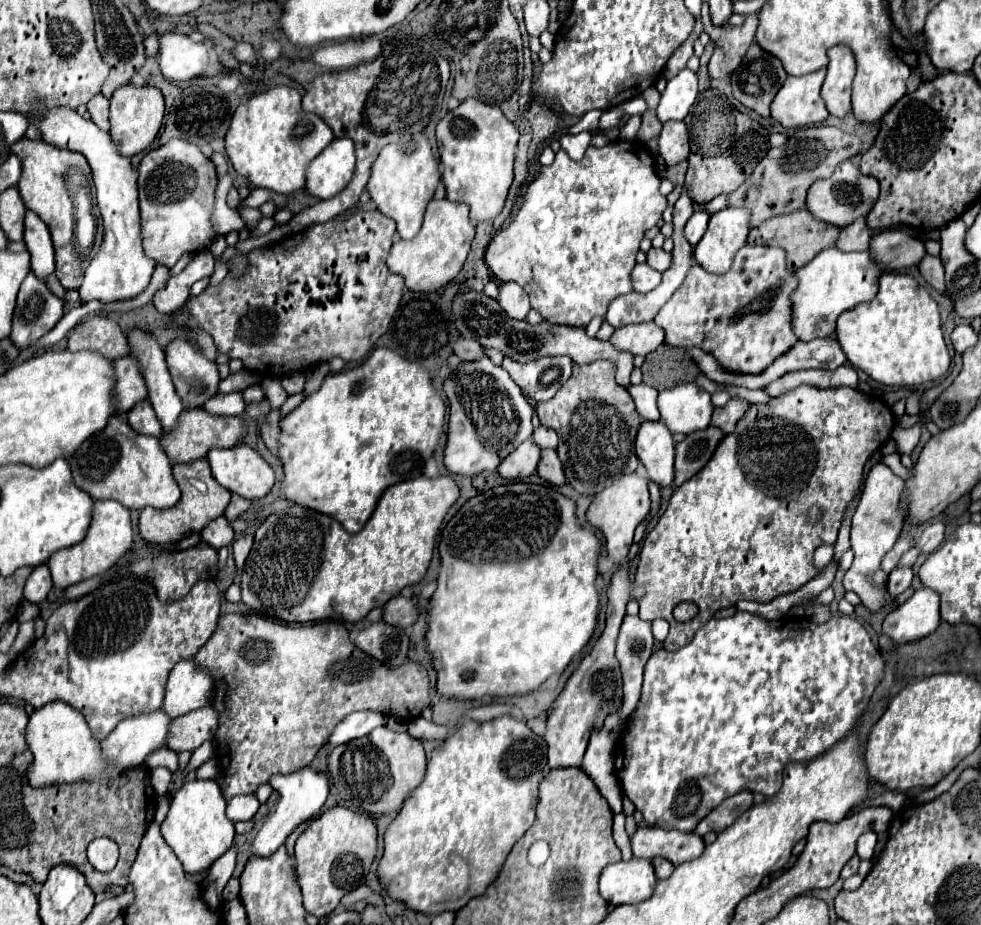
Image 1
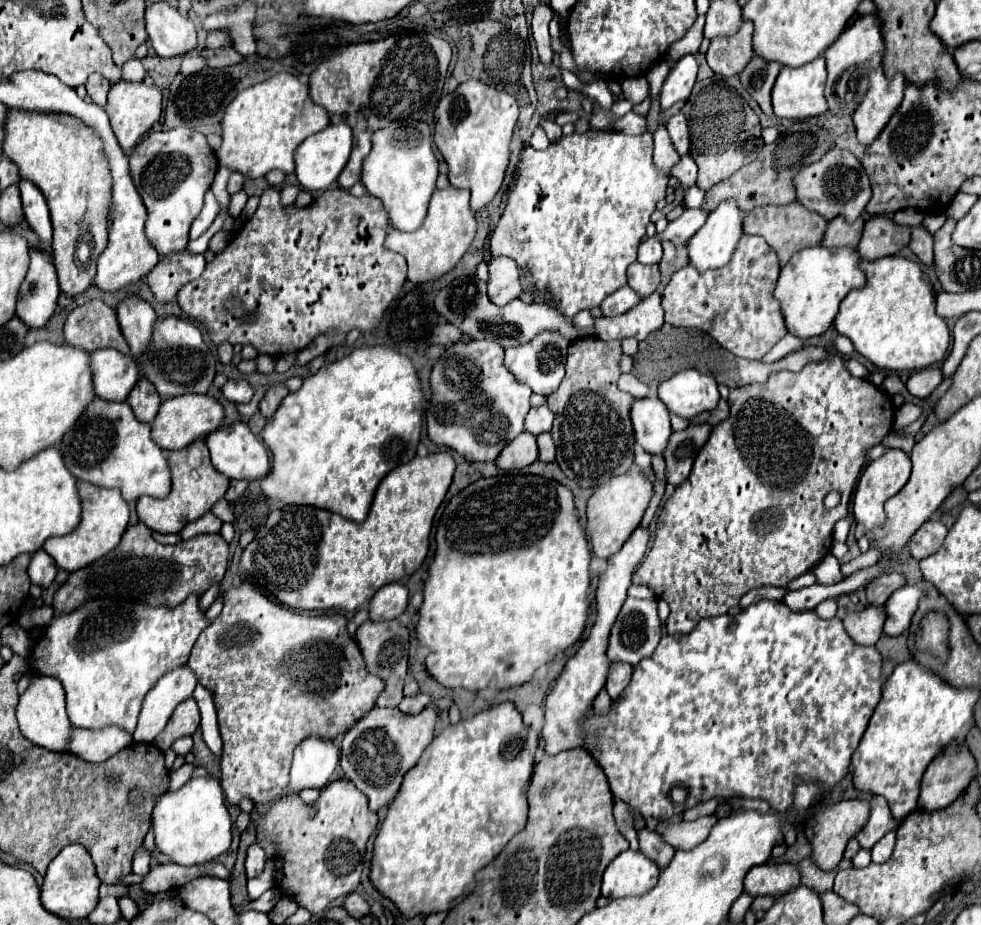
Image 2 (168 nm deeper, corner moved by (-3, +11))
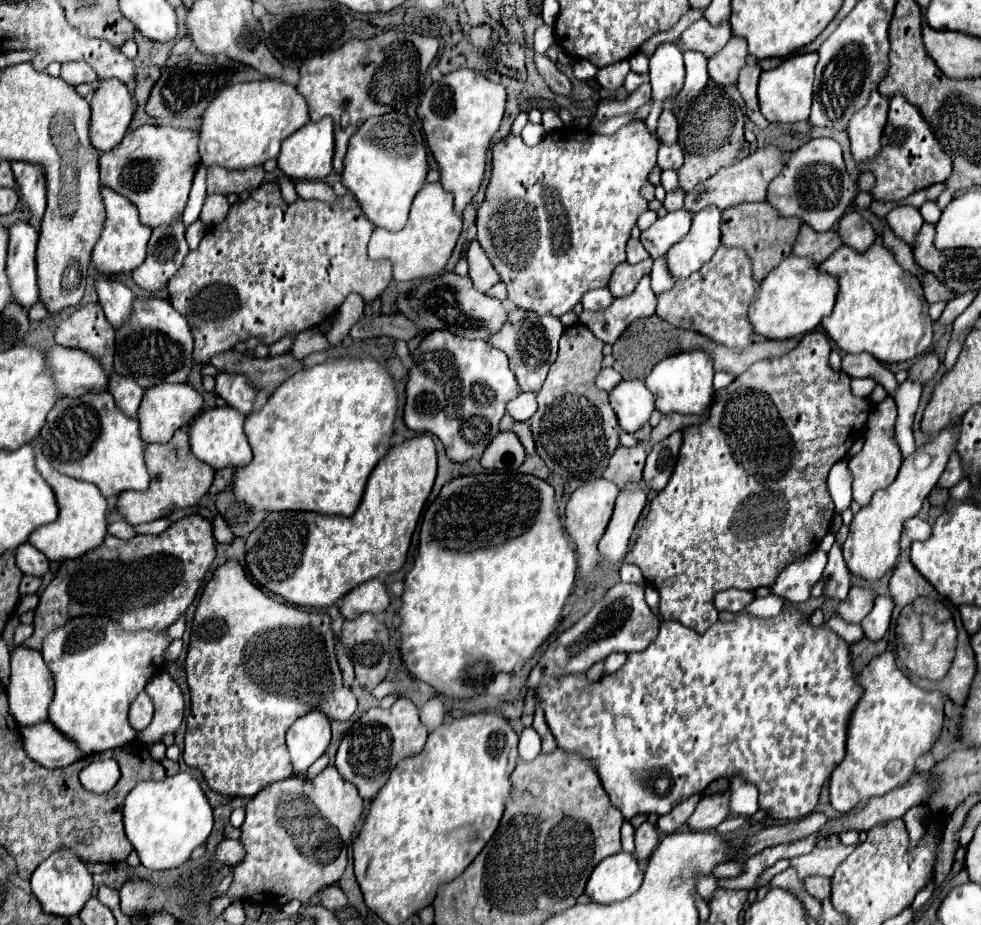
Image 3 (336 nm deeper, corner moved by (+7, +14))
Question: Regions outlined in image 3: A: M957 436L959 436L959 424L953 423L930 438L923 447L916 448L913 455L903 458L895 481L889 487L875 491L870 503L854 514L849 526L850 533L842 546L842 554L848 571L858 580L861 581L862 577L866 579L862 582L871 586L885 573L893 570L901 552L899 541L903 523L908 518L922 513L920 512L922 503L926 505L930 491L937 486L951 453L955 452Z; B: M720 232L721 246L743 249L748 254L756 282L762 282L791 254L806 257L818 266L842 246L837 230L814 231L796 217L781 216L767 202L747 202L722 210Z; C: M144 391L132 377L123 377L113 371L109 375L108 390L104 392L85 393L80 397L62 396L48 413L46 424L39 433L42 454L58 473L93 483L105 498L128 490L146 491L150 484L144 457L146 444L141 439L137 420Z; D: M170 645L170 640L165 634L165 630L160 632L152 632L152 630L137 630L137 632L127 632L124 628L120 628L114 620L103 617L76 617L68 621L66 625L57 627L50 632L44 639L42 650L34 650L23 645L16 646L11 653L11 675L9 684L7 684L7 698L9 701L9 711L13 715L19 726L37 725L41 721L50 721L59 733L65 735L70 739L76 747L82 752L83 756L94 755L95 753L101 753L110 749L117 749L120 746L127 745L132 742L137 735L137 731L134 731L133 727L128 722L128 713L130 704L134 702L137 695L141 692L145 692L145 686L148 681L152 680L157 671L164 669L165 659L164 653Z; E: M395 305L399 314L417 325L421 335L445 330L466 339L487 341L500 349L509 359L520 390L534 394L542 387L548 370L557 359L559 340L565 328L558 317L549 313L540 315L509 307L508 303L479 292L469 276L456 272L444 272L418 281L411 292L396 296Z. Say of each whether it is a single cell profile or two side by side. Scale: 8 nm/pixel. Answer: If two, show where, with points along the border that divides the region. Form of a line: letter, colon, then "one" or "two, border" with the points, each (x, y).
A: one
B: two, border (803, 224), (799, 227), (797, 235), (793, 240), (791, 253)
C: two, border (107, 390), (114, 403), (121, 410), (129, 416), (136, 418)
D: two, border (41, 650), (43, 661), (51, 673), (54, 686), (53, 697), (47, 709), (47, 720)
E: two, border (508, 306), (506, 319), (501, 324), (501, 327), (487, 340)

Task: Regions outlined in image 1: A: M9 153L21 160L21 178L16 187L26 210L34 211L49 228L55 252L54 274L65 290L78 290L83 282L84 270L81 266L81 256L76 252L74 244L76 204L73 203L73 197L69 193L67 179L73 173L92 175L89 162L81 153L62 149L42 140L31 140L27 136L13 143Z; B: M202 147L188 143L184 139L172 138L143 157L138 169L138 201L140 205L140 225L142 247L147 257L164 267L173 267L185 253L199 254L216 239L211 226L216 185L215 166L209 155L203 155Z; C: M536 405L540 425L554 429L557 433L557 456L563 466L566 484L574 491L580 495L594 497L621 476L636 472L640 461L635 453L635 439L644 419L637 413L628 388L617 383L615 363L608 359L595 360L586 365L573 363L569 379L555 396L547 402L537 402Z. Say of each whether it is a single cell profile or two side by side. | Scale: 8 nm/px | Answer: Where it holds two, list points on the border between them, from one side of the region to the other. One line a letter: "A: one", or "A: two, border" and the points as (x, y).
A: one
B: one
C: one

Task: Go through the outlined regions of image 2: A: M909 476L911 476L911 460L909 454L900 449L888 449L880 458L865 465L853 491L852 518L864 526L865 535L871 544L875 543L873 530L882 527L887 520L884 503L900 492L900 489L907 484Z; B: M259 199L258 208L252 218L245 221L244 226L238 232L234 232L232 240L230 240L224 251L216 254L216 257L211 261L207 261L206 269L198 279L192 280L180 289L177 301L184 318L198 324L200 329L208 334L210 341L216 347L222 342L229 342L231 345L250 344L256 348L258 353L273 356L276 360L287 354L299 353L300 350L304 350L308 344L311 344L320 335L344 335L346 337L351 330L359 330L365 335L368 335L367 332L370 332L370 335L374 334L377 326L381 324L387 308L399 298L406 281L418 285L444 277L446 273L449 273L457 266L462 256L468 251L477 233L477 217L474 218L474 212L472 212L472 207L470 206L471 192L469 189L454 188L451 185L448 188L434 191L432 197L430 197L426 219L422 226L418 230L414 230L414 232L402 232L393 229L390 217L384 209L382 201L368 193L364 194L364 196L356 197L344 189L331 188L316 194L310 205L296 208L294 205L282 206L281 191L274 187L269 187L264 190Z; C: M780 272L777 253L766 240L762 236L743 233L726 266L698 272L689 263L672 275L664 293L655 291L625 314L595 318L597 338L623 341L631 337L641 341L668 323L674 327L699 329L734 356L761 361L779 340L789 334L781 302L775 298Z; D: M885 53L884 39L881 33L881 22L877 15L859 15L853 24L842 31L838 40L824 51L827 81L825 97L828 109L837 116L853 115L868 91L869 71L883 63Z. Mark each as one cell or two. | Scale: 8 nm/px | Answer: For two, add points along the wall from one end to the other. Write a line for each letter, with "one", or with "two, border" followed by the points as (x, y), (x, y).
A: one
B: two, border (391, 228), (386, 232), (384, 244), (391, 251), (399, 253), (405, 260), (407, 280)
C: two, border (661, 294), (660, 305), (663, 309), (665, 322)
D: one

